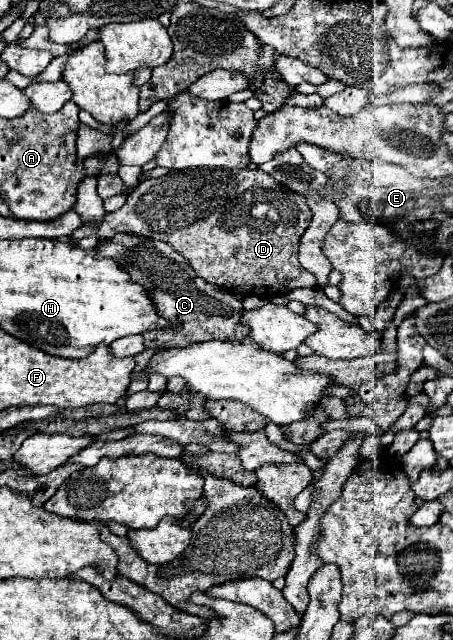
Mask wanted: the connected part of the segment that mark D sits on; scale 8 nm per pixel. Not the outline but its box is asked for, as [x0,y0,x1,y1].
[70,169,316,299]

